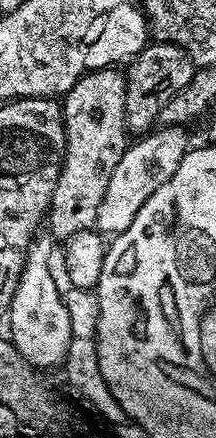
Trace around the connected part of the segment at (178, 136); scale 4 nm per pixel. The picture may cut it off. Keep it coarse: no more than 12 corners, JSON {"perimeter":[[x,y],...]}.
{"perimeter":[[185,125],[157,127],[115,163],[102,234],[127,231],[191,148]]}

